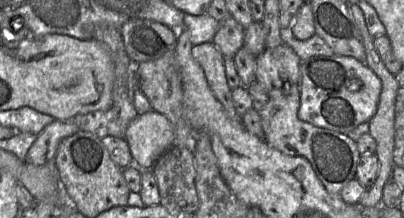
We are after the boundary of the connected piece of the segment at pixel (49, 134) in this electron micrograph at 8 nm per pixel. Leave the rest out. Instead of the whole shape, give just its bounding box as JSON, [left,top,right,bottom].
[24,119,80,166]

